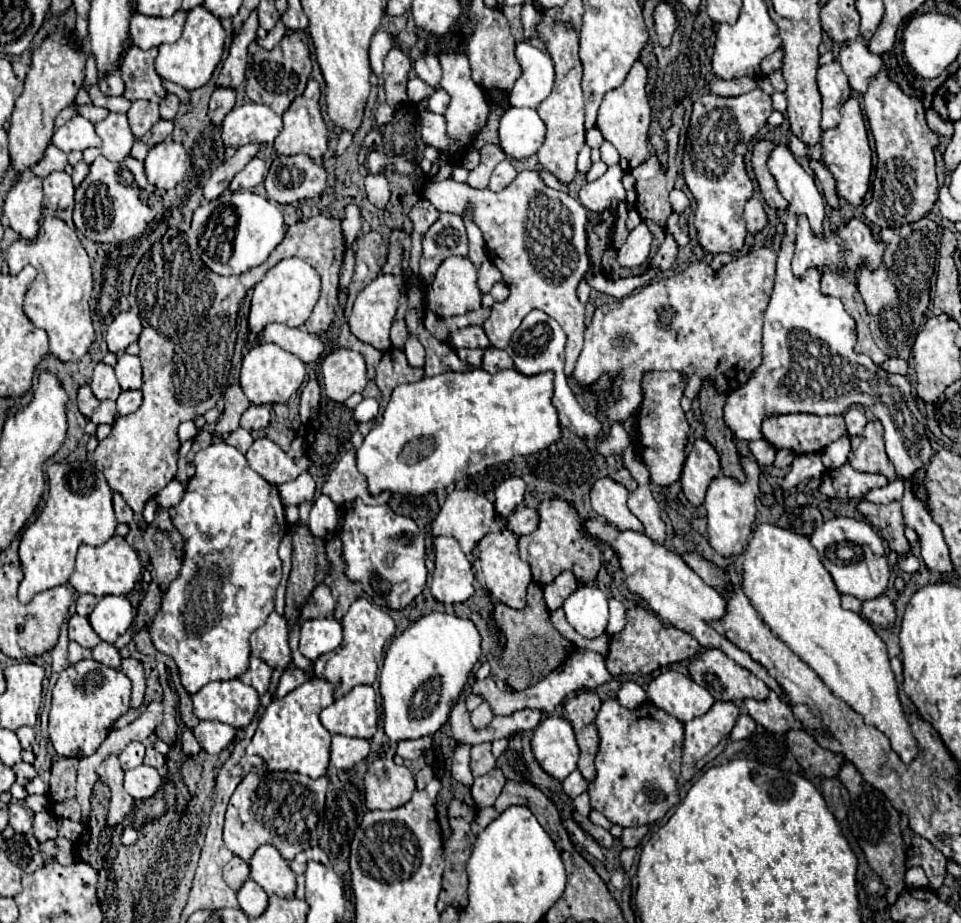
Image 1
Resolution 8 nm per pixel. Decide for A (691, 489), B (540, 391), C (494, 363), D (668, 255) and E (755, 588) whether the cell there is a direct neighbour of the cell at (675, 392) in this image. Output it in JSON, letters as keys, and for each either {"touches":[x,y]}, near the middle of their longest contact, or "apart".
{"A":{"touches":[683,466]},"B":"apart","C":"apart","D":"apart","E":"apart"}

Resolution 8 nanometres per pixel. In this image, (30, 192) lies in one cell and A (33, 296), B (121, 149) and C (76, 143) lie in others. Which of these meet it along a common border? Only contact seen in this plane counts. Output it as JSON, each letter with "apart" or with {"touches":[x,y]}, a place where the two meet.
{"A":{"touches":[38,231]},"B":"apart","C":"apart"}

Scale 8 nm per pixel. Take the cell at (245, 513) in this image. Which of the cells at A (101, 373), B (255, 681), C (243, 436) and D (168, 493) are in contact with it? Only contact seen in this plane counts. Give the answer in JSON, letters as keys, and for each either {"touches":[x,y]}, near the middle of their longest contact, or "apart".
{"A":"apart","B":{"touches":[247,668]},"C":{"touches":[234,447]},"D":{"touches":[181,496]}}

